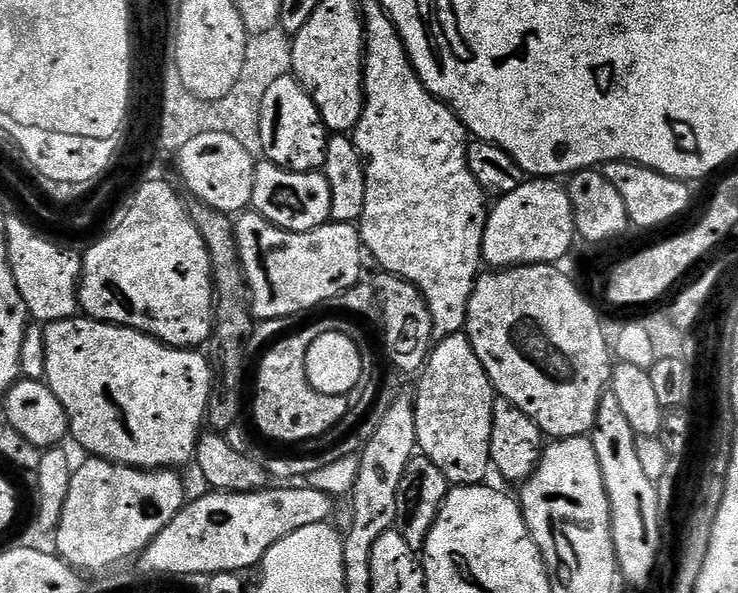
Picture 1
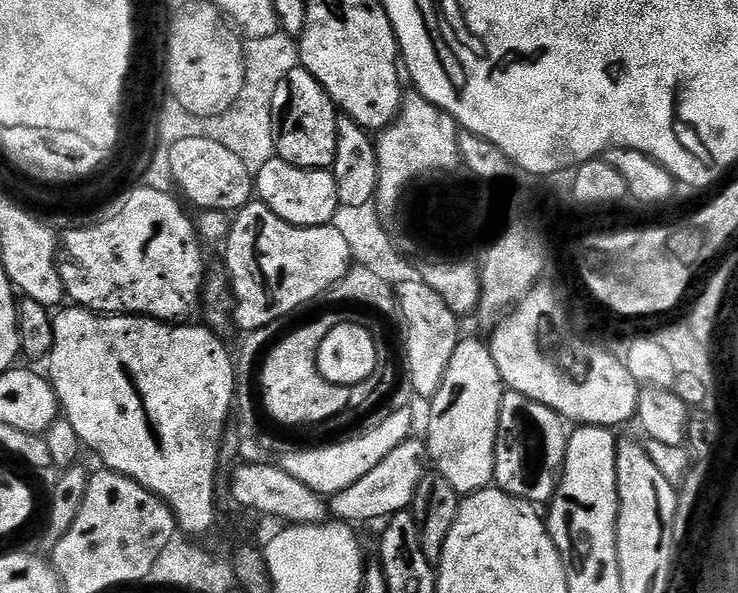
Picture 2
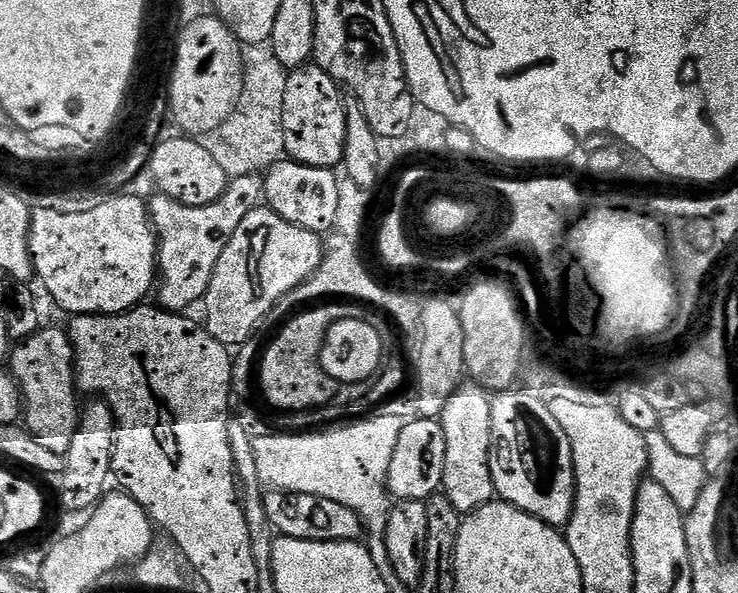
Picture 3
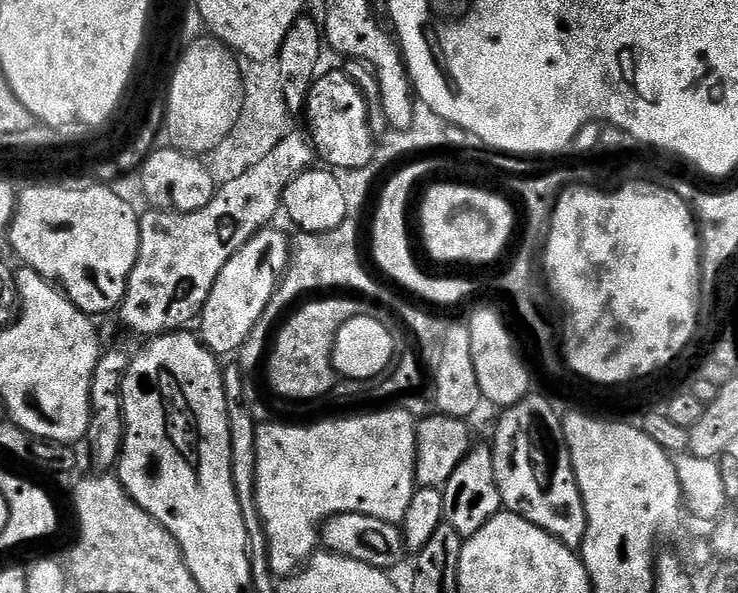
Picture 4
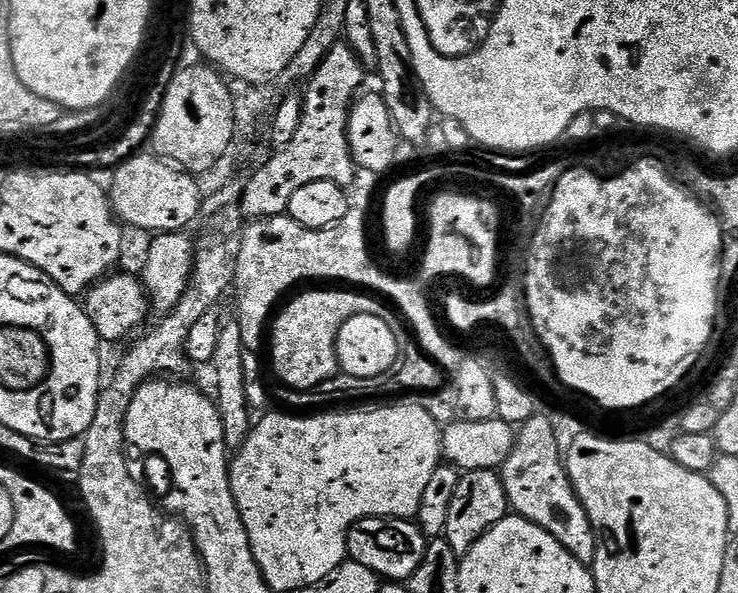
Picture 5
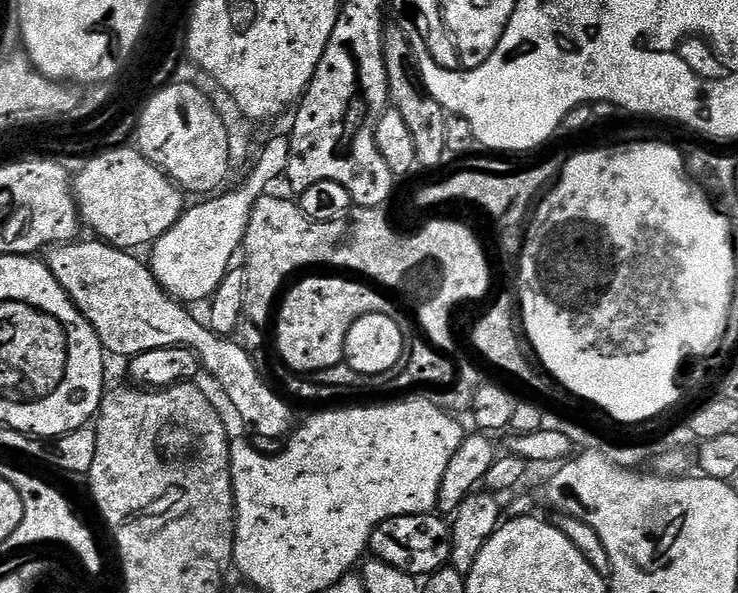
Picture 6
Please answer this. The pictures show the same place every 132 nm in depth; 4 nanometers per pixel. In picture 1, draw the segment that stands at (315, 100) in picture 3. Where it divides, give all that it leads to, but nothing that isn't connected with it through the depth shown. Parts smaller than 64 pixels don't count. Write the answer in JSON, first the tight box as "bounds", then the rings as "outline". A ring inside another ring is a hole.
{"bounds":[260,74,330,172],"outline":[[[289,74],[273,82],[262,98],[260,111],[260,133],[262,134],[263,159],[282,166],[291,172],[318,172],[326,162],[330,133],[318,114],[318,106],[306,94],[306,90]]]}

